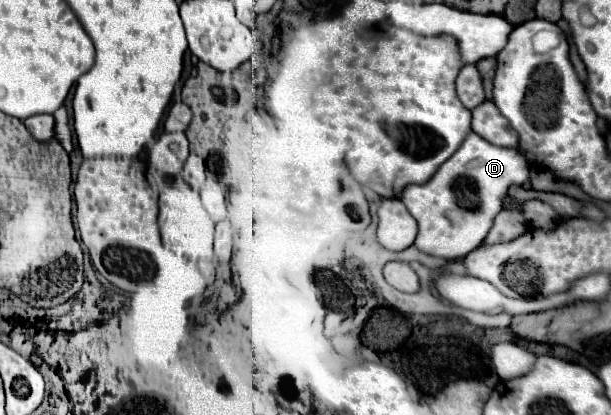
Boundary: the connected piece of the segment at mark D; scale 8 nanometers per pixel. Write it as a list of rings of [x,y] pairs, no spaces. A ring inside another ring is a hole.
[[[471,132],[459,146],[459,150],[437,170],[437,174],[427,184],[411,184],[401,194],[401,202],[407,206],[409,214],[419,224],[415,246],[425,254],[439,256],[445,260],[463,258],[467,252],[471,252],[485,240],[493,218],[501,212],[501,198],[507,194],[509,186],[523,186],[525,182],[529,182],[529,168],[531,166],[527,158],[519,150],[493,146],[475,132]],[[449,210],[457,214],[453,222],[447,218]]]

